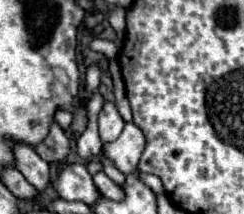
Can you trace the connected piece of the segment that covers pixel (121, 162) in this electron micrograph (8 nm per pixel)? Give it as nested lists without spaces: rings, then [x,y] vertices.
[[[127,123],[119,139],[113,143],[107,143],[103,147],[103,153],[121,173],[129,175],[137,169],[143,147],[145,147],[145,139],[141,129],[137,129],[133,123]]]

